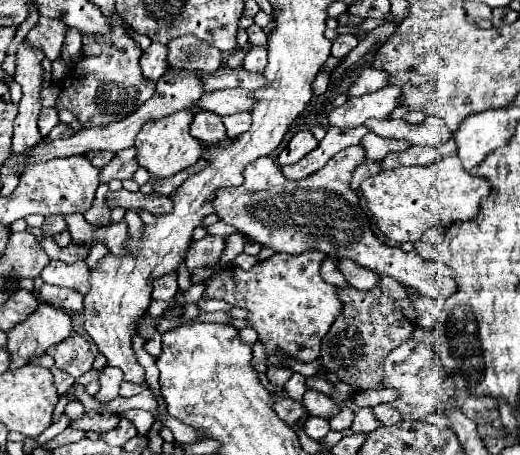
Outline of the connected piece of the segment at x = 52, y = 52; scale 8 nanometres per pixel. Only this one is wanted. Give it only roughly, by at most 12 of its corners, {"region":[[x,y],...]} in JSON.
{"region":[[42,16],[26,38],[60,58],[68,26]]}

